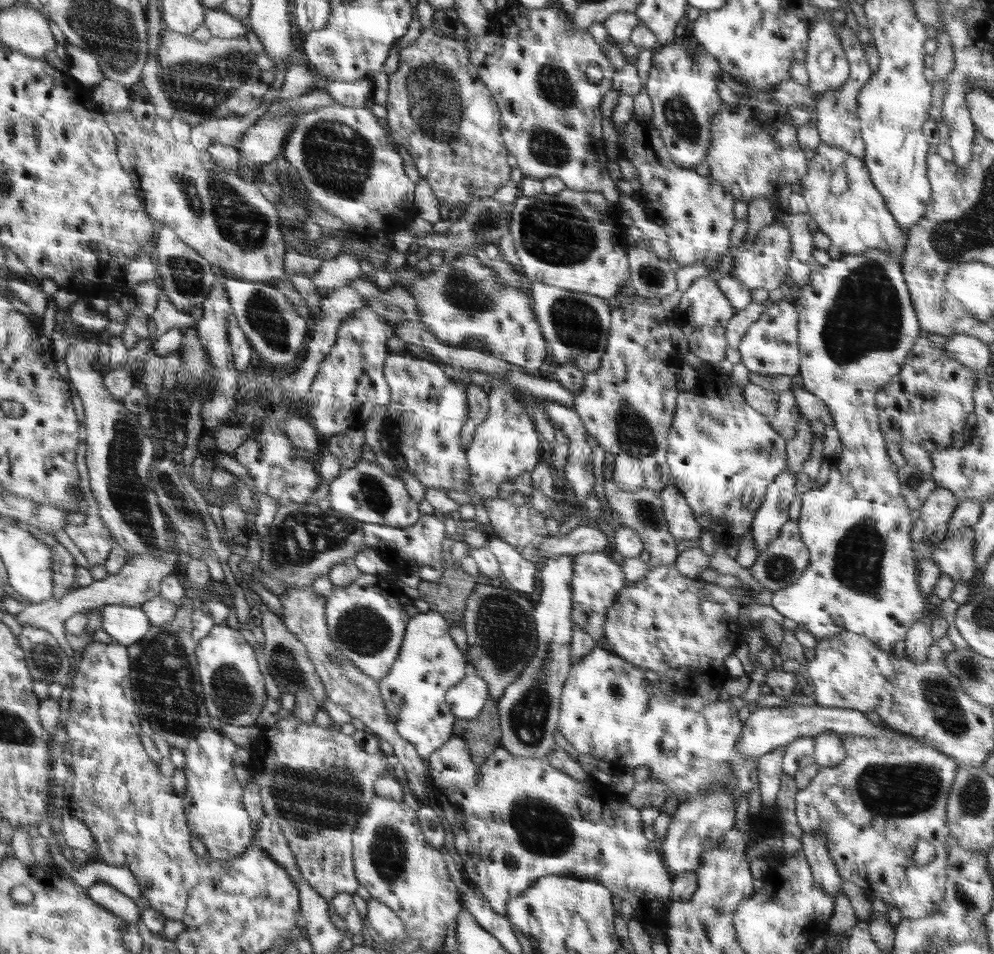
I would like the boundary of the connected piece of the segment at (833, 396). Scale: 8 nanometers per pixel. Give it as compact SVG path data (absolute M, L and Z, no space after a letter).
M868 251L862 255L848 254L843 255L840 259L831 259L827 266L823 266L822 270L810 272L810 281L804 289L800 289L798 298L792 303L796 307L799 323L797 324L797 344L799 348L799 374L802 376L803 387L811 392L814 396L822 399L825 405L829 408L833 418L833 424L839 432L839 437L842 443L842 452L838 459L838 464L830 469L829 479L822 488L810 490L801 496L801 511L797 520L798 528L801 534L802 542L808 549L810 562L805 568L805 571L798 577L798 580L793 585L773 591L771 605L784 618L794 620L798 624L802 624L805 630L808 630L818 641L820 639L832 638L833 634L839 632L852 632L863 634L868 637L878 648L885 650L888 653L894 651L896 642L905 640L908 629L924 614L924 596L919 589L919 580L917 579L918 557L912 540L910 539L910 530L913 522L910 511L911 509L906 504L902 496L900 480L898 476L898 467L890 459L886 451L886 441L879 427L875 396L878 390L885 384L890 382L890 379L898 374L902 363L908 356L908 351L916 343L920 337L921 326L917 319L916 311L914 310L911 296L904 281L902 273L902 261L896 259L890 253L882 253L882 251Z

